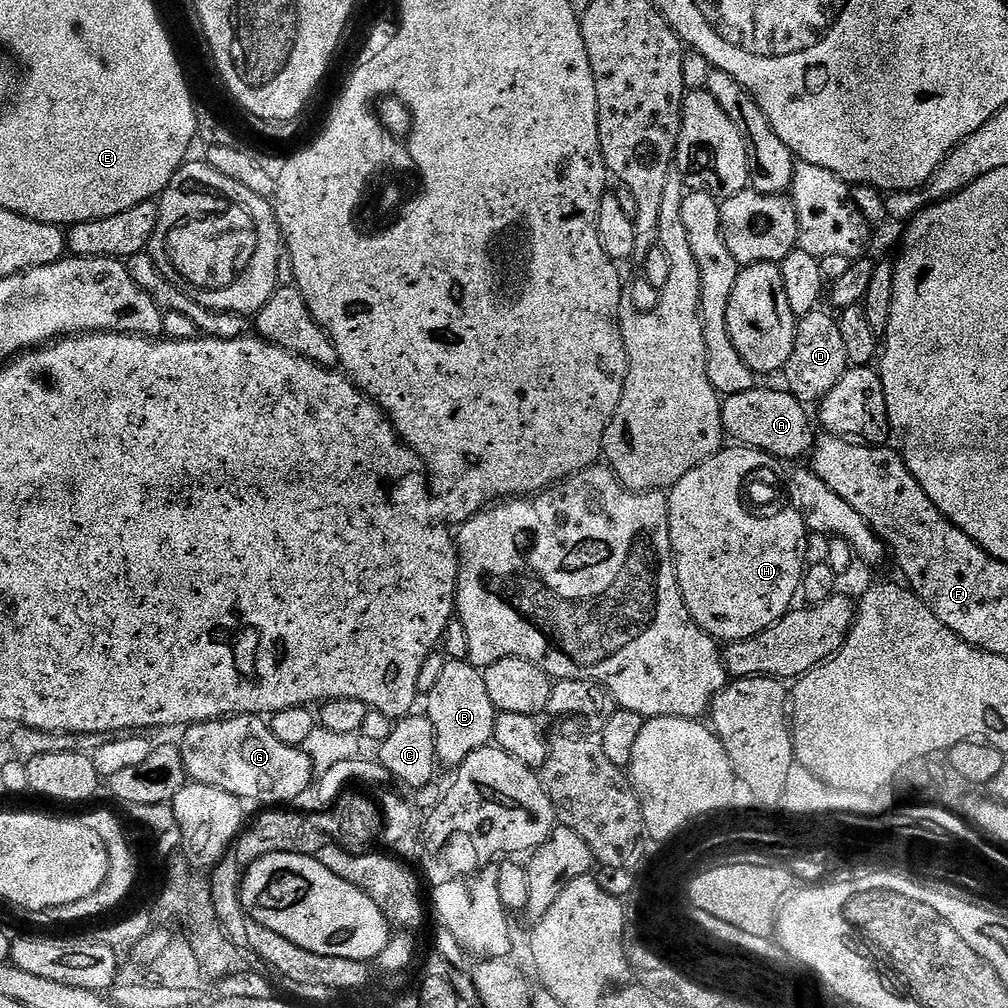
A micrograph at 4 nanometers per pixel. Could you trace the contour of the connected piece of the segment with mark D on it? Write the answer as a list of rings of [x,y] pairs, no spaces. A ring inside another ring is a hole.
[[[817,310],[799,317],[794,350],[782,370],[782,377],[784,376],[785,382],[788,383],[785,384],[787,391],[805,406],[812,406],[824,400],[826,394],[830,394],[830,390],[838,386],[838,378],[842,378],[842,374],[846,374],[850,367],[846,345],[842,342],[840,321],[831,311],[824,311]]]

